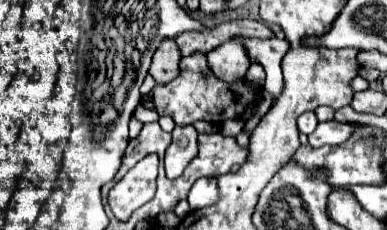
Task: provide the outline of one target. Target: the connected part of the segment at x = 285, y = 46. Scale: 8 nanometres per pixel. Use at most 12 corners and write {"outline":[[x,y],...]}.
{"outline":[[243,38],[251,60],[267,76],[263,90],[273,98],[283,92],[281,58],[289,50],[283,38]]}

